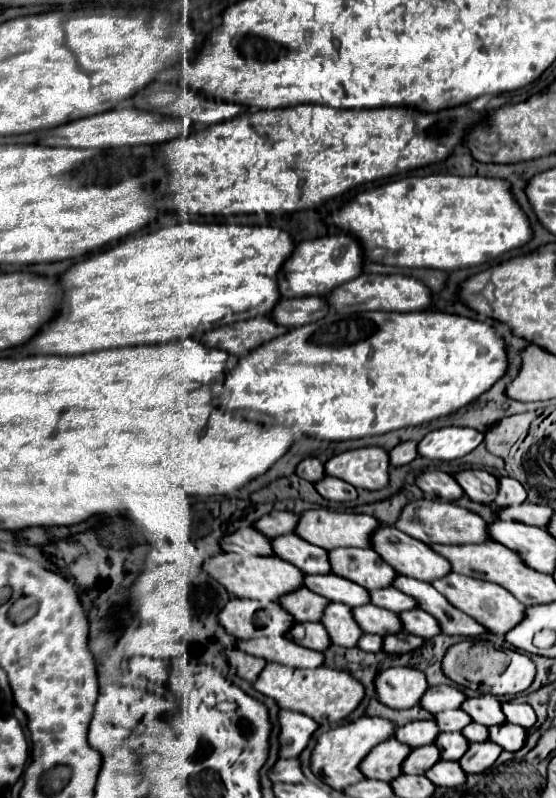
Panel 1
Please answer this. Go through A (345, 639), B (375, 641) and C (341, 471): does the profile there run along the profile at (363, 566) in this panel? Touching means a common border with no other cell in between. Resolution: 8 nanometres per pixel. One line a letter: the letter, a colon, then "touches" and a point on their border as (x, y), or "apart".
A: apart
B: apart
C: apart

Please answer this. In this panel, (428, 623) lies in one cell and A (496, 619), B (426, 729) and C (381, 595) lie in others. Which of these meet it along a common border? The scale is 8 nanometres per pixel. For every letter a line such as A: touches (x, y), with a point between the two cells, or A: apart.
A: apart
B: apart
C: touches (408, 610)

